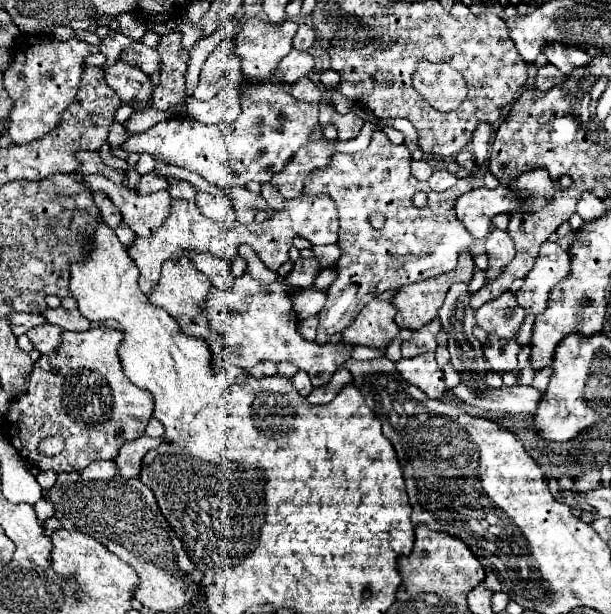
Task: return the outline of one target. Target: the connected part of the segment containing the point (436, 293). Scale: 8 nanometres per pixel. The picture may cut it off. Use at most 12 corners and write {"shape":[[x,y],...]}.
{"shape":[[459,252],[449,274],[397,288],[395,324],[417,330],[437,318],[447,290],[469,282],[473,258]]}

